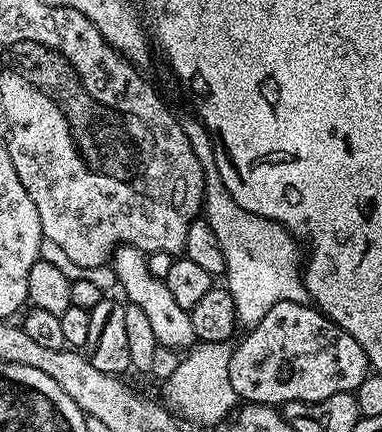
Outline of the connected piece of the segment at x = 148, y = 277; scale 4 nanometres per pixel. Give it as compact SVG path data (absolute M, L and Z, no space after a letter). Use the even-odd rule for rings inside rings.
M122 246L112 255L111 265L116 272L118 285L125 290L131 304L149 320L150 330L156 343L164 349L180 350L190 347L196 339L192 328L190 311L181 308L169 290L166 281L159 279L151 272L148 259L142 251L131 246Z

